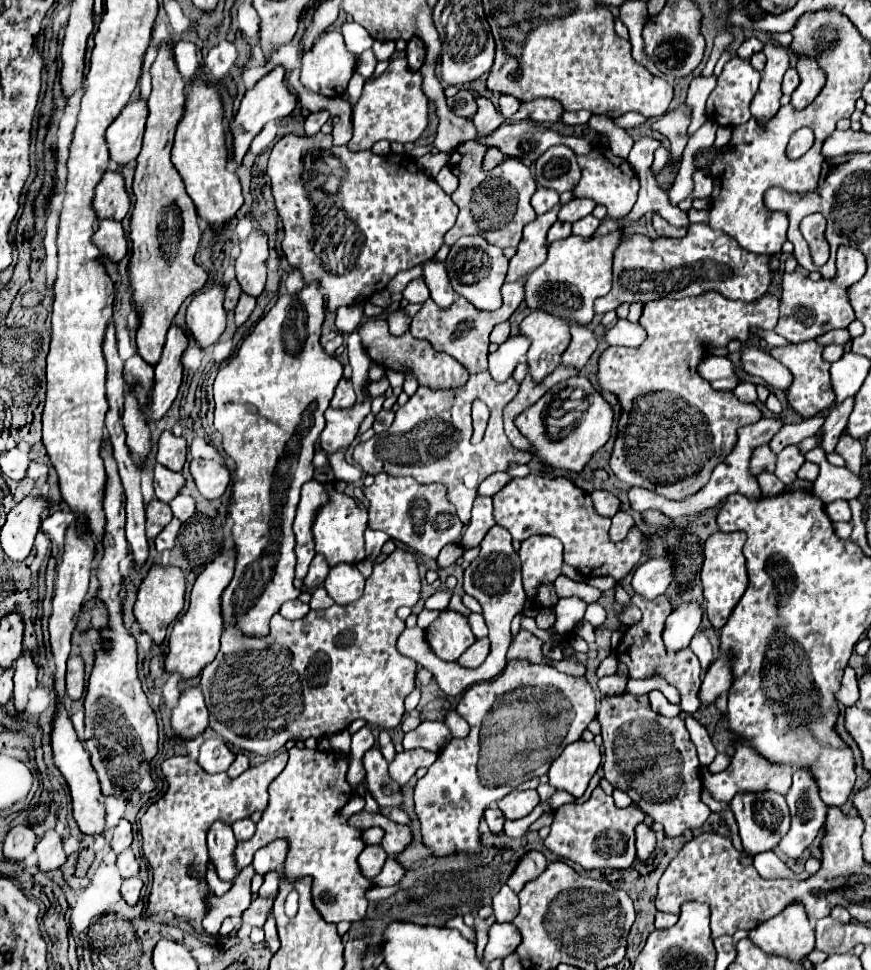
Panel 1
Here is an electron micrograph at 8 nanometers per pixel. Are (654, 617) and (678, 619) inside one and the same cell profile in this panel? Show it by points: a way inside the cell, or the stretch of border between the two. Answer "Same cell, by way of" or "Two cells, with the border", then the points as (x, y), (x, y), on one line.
Two cells, with the border (672, 609), (671, 614), (666, 619), (662, 633), (666, 651), (672, 656), (678, 651), (689, 647)

